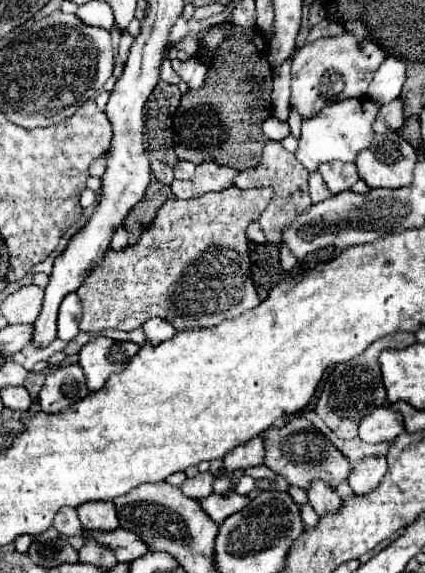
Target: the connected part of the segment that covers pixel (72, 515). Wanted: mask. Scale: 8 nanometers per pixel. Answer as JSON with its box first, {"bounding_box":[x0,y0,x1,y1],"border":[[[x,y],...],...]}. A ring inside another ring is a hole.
{"bounding_box":[53,506,81,536],"border":[[[63,506],[57,516],[55,516],[55,522],[53,526],[63,534],[63,536],[77,536],[81,534],[81,522],[79,522],[79,516],[77,516],[77,510],[75,508],[69,508],[69,506]]]}

